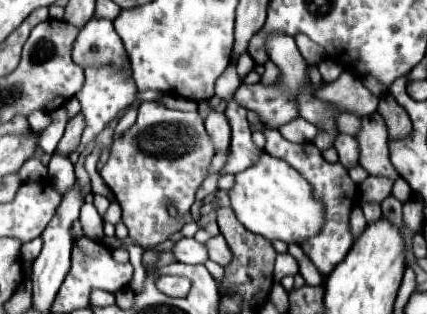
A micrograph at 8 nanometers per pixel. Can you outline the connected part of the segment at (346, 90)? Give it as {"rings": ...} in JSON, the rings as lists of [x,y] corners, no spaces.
{"rings":[[[348,71],[331,83],[325,83],[315,94],[324,101],[337,103],[345,111],[363,117],[377,110],[379,98],[374,96],[362,82]]]}

